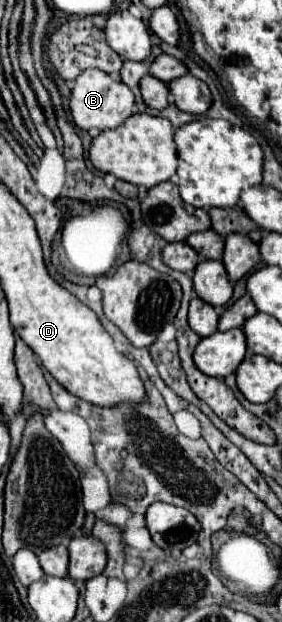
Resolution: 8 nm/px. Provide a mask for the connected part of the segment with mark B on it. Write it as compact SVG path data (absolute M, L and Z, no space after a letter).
M87 69L83 71L75 85L73 85L73 95L71 95L71 117L79 129L111 129L119 127L121 123L127 121L127 117L133 115L133 105L135 105L135 95L131 89L123 83L113 79L111 75L103 73L101 69Z

